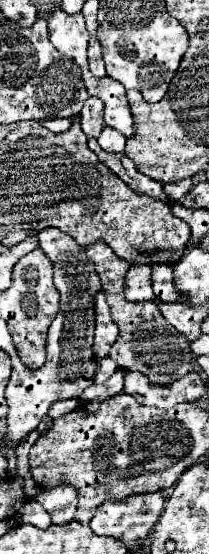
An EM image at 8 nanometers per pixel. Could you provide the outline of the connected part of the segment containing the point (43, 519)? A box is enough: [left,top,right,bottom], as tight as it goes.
[16,500,52,530]

